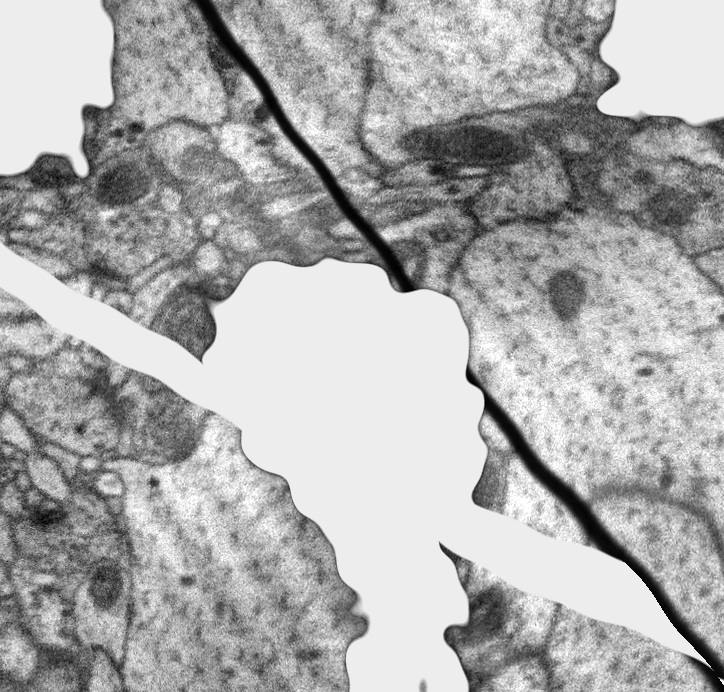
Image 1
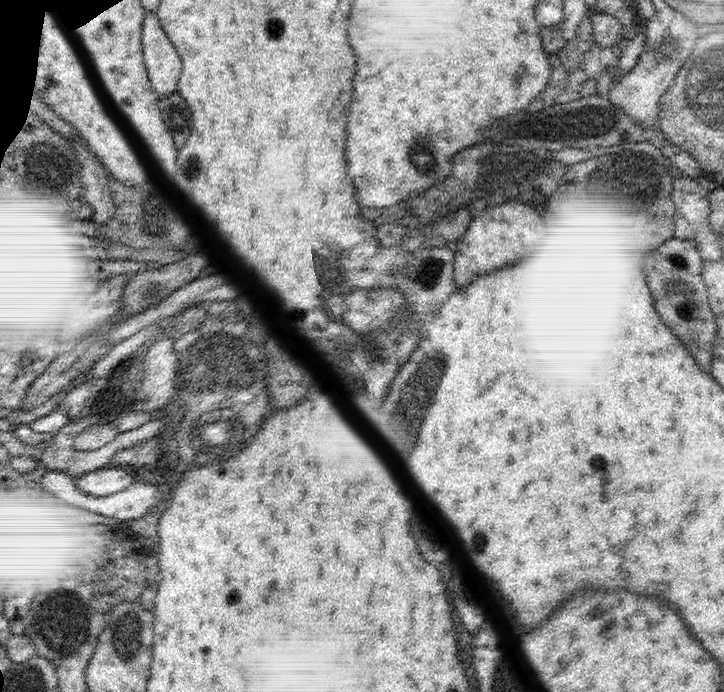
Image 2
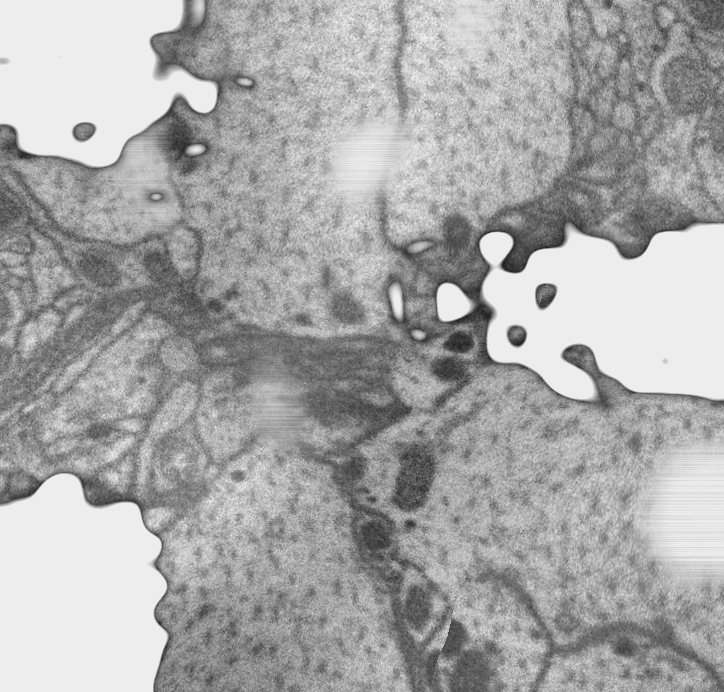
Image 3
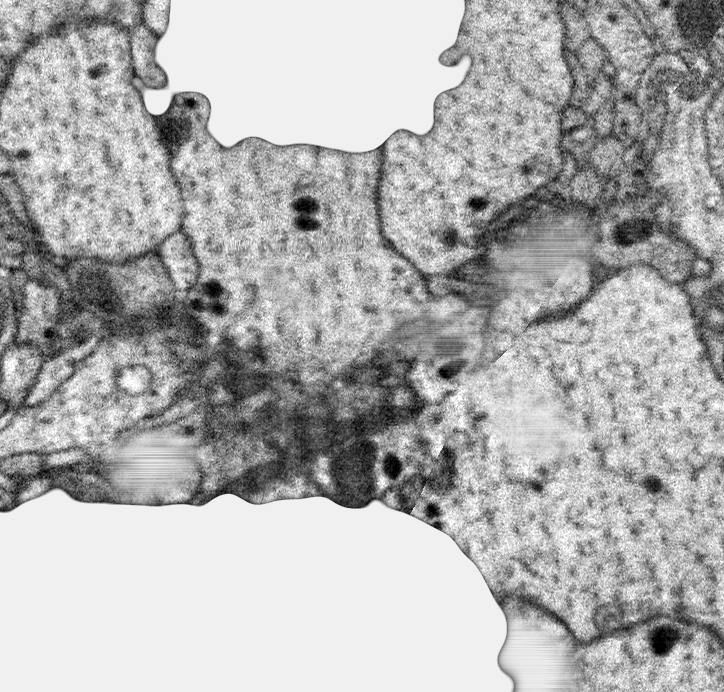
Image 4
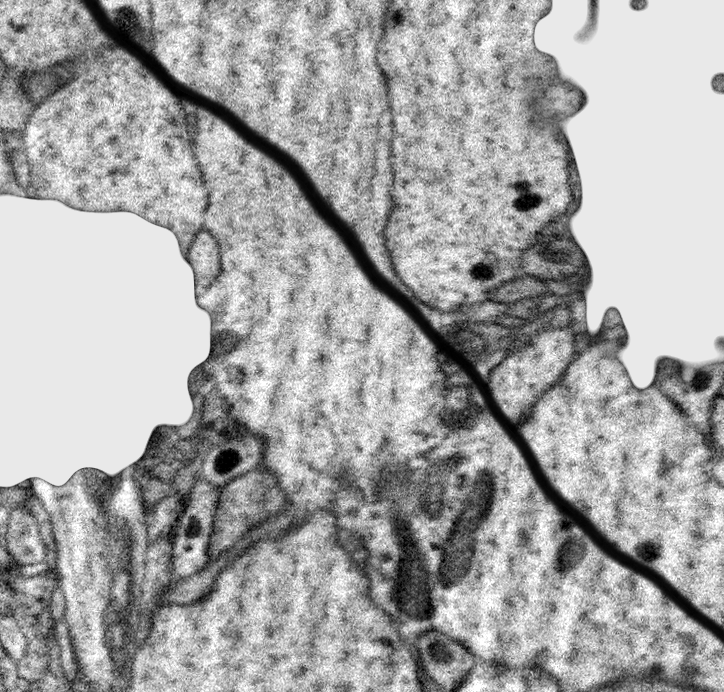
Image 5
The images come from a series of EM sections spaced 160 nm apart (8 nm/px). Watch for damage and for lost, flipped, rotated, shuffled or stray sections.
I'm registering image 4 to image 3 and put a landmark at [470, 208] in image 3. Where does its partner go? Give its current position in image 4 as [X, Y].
[458, 201]

